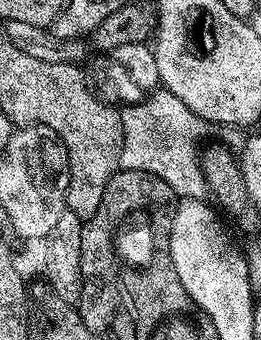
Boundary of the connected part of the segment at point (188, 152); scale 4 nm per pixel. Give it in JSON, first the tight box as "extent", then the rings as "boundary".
{"extent":[120,88,208,196],"boundary":[[[160,88],[149,93],[139,102],[124,106],[120,110],[122,120],[122,156],[120,157],[121,170],[137,170],[150,172],[166,184],[170,184],[173,192],[180,196],[204,196],[208,194],[208,185],[204,179],[202,169],[202,146],[200,142],[200,129],[206,126],[203,118],[199,118],[178,96],[174,96],[166,89]]]}

